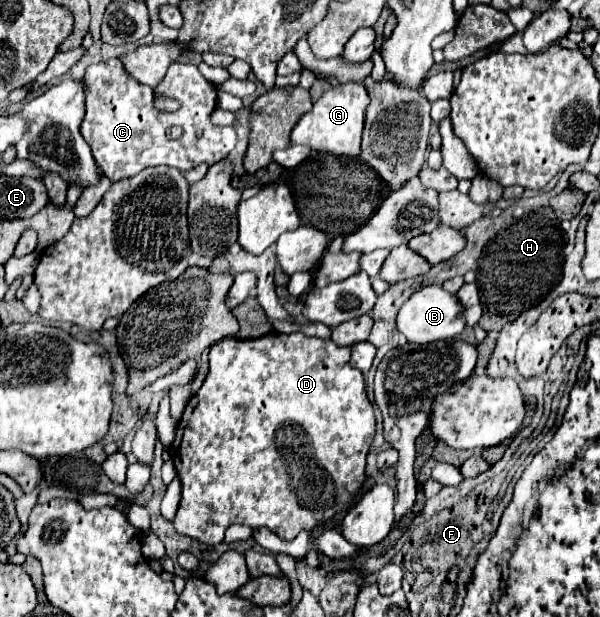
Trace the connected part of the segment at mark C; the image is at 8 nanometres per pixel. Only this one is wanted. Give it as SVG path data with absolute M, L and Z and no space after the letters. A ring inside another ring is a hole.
M119 58L89 66L83 80L85 118L81 122L81 136L91 146L97 166L112 182L161 164L179 168L181 172L193 170L199 164L211 166L223 160L237 142L233 128L211 124L211 114L217 106L217 86L207 82L193 64L171 64L157 88L139 84L123 70ZM155 92L175 98L181 108L173 114L157 112L153 108ZM197 132L201 132L199 138ZM175 133L179 133L179 137L173 138Z

